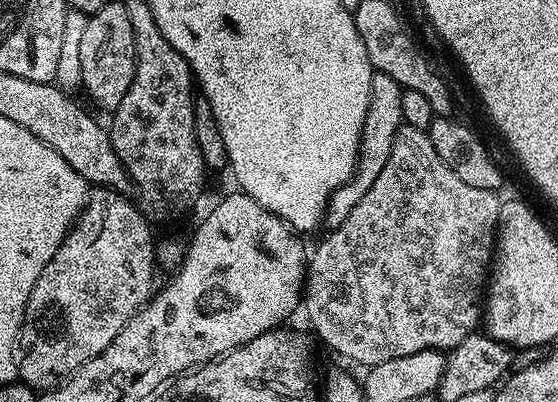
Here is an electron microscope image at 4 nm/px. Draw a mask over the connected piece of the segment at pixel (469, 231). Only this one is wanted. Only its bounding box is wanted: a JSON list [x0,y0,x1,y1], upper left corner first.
[302,123,501,366]

